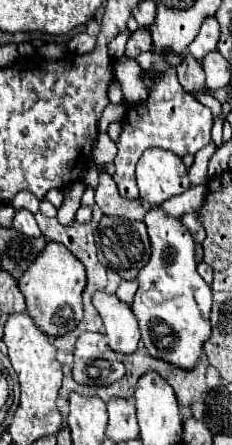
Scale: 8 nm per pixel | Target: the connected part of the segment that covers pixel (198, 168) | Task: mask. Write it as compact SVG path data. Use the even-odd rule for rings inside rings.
M211 141L197 152L193 165L188 169L191 185L204 185L207 183L208 162L216 150L215 144Z

